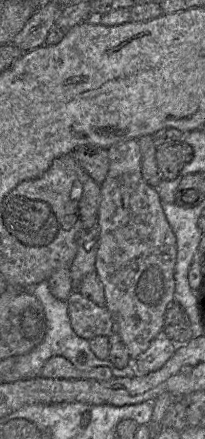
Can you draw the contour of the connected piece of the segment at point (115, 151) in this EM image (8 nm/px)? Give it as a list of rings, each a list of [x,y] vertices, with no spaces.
[[[136,139],[107,148],[108,173],[100,185],[97,225],[100,230],[95,271],[103,286],[105,306],[132,359],[136,359],[163,330],[166,308],[174,300],[177,246],[161,199],[142,176],[141,152]]]

